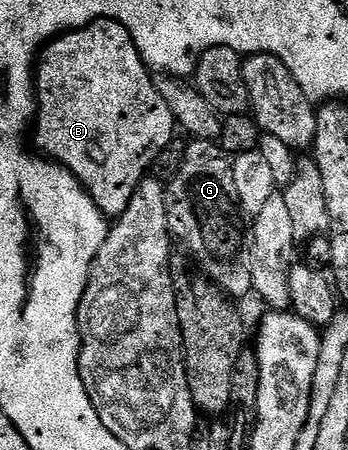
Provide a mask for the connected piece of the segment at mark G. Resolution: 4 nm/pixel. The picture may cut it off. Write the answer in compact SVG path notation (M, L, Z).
M213 141L189 142L186 154L182 157L182 166L178 174L166 185L166 206L168 207L168 227L171 238L183 241L194 252L193 260L197 268L205 273L223 293L234 291L234 299L244 299L251 296L254 284L252 283L252 271L249 260L243 259L244 250L248 245L248 229L242 226L244 214L238 208L238 196L232 179L234 166L231 158L223 153L221 144Z

